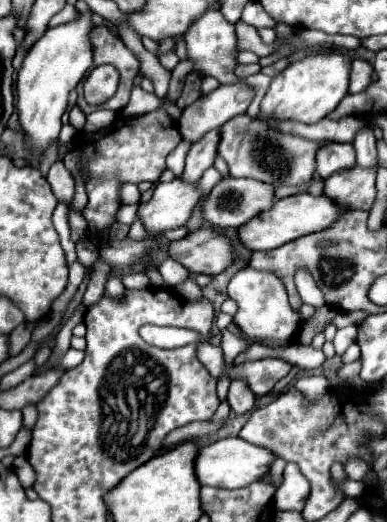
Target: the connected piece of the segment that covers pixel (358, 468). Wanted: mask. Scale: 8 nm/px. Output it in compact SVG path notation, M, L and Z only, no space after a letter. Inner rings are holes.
M351 458L349 462L345 462L345 474L351 478L351 480L363 480L369 472L369 464L361 458Z

